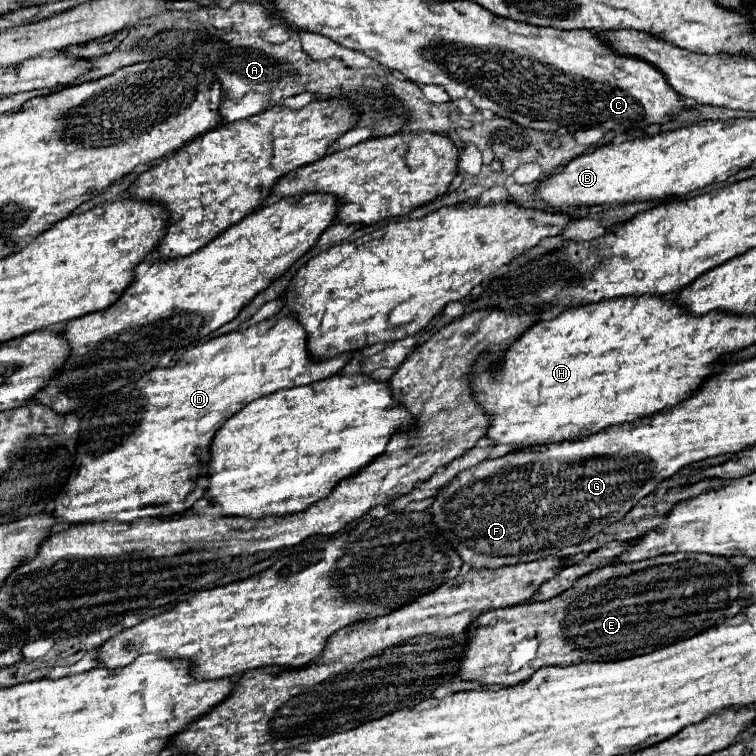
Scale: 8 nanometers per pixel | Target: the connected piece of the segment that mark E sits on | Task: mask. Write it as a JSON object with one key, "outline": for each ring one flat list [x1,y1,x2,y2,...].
{"outline":[[667,554,631,564,609,564,581,576,569,590,561,592,561,596,539,604,517,604,495,610,497,614,489,612,487,616,479,616,479,620,465,632,469,640,455,676,465,682,487,686,513,686,529,680,533,672,543,666,571,666,641,656,677,644,679,640,691,638,713,626,723,616,723,610,739,598,739,584,737,568,731,566,727,558,709,554]]}

